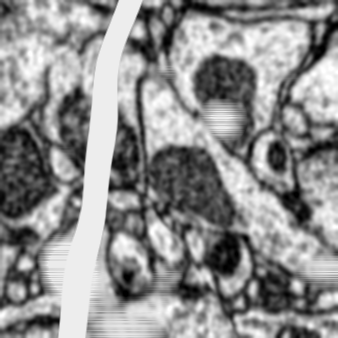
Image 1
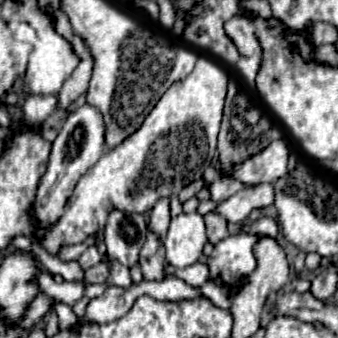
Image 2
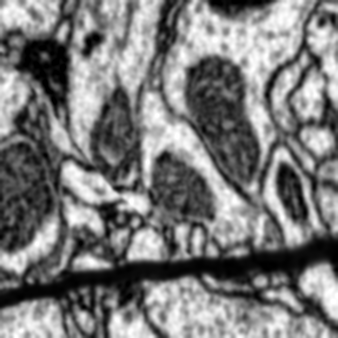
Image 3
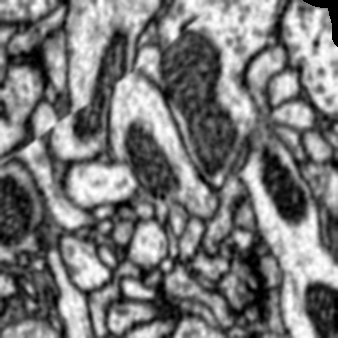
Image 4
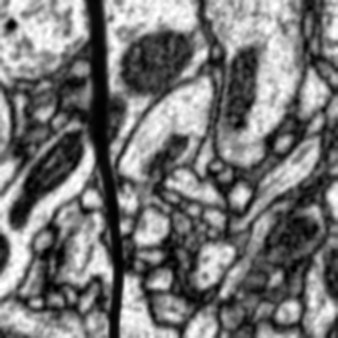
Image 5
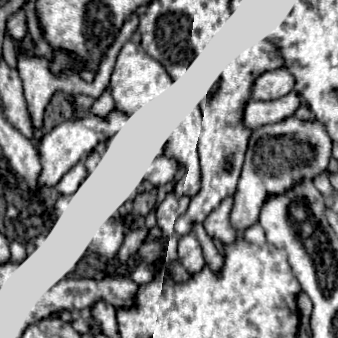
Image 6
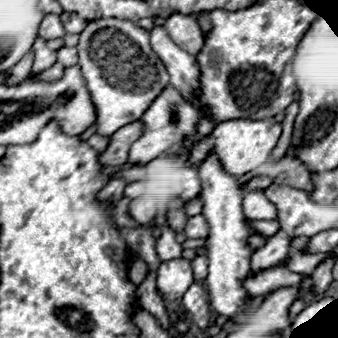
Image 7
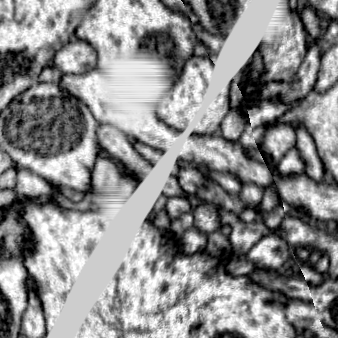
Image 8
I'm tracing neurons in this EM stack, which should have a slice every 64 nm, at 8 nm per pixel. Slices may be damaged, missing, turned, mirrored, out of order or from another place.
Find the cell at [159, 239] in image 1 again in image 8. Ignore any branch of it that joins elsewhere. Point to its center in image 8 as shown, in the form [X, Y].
[206, 217]

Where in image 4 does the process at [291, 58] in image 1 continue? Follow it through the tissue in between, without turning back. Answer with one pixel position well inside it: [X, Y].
[208, 28]

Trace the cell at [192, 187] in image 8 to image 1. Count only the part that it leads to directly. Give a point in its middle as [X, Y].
[65, 170]

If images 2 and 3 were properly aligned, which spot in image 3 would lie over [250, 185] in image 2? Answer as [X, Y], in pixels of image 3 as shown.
[89, 205]

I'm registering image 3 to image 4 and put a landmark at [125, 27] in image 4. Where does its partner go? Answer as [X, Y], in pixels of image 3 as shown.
[127, 68]

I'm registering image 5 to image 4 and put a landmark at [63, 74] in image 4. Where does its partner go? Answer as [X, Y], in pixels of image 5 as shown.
[295, 113]

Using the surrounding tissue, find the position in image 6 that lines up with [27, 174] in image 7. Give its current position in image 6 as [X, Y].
[271, 298]

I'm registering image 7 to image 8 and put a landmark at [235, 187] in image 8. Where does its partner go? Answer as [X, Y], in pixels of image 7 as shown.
[197, 212]

